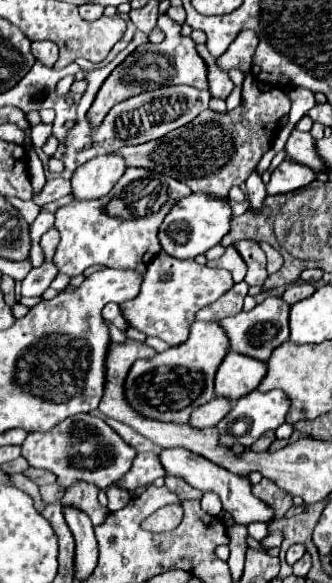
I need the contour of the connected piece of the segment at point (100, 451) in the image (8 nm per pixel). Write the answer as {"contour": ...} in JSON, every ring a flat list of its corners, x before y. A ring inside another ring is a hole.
{"contour":[[77,414,51,428,49,432,31,432,23,444,23,456,33,468,45,468,57,474,57,482,63,488,69,488,75,480,87,480,103,490,131,468,135,450,125,444,123,438,101,418,91,414]]}

